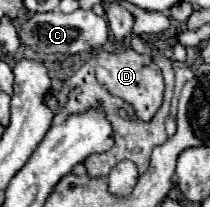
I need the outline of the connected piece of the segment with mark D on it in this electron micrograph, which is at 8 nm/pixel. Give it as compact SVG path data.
M124 49L124 51L94 51L98 63L96 63L96 79L98 83L114 97L122 99L124 103L128 103L134 109L134 115L148 123L154 119L154 115L158 113L160 105L162 105L162 97L164 97L164 77L160 67L154 63L152 55L140 55L134 49Z

